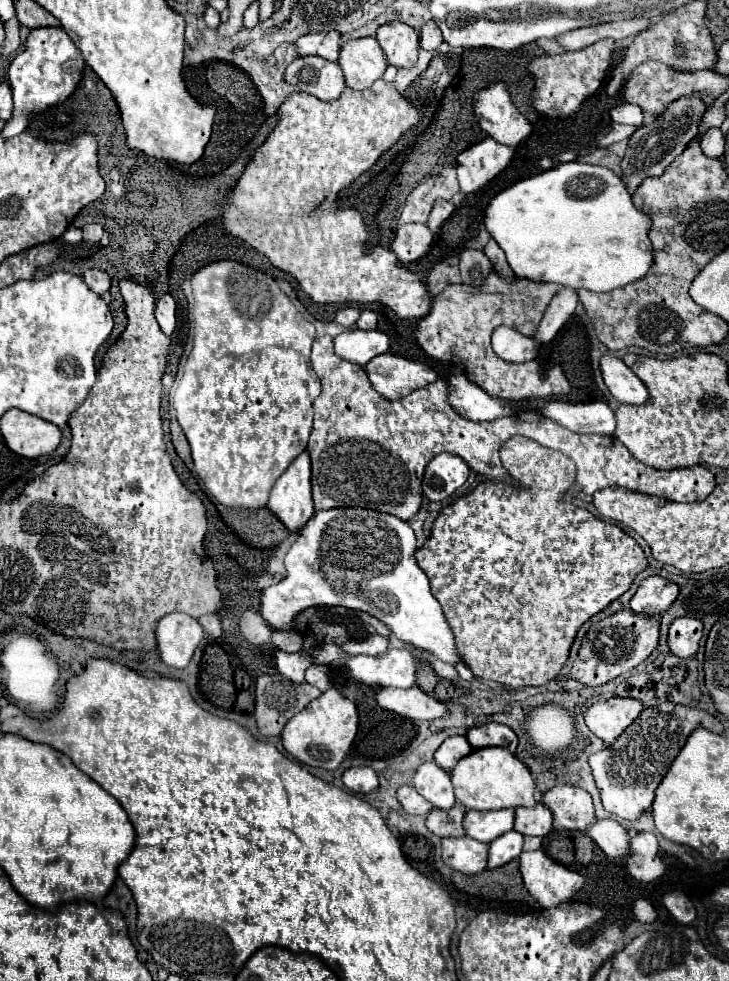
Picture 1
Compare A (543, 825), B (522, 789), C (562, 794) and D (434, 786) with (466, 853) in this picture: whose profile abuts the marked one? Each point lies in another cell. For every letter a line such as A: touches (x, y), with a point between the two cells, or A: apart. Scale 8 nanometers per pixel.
A: apart
B: apart
C: apart
D: apart

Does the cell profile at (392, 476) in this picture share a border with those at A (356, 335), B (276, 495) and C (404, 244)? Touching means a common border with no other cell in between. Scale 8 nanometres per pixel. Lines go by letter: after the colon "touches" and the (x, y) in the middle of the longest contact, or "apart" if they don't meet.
A: touches (341, 357)
B: touches (310, 480)
C: apart

